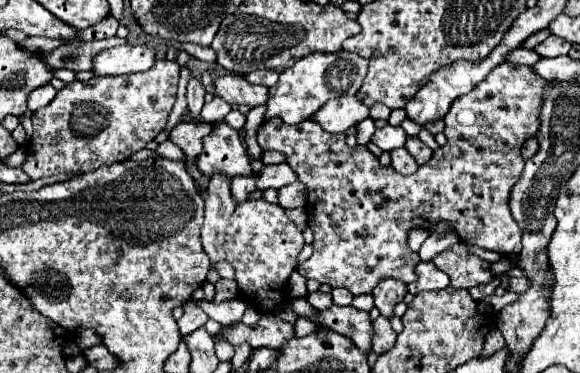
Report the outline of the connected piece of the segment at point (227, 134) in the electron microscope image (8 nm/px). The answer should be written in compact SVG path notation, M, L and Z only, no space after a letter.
M224 118L212 122L214 130L204 140L204 150L198 158L198 166L204 174L222 172L230 180L234 174L250 174L250 158L240 142L238 130L230 128Z

